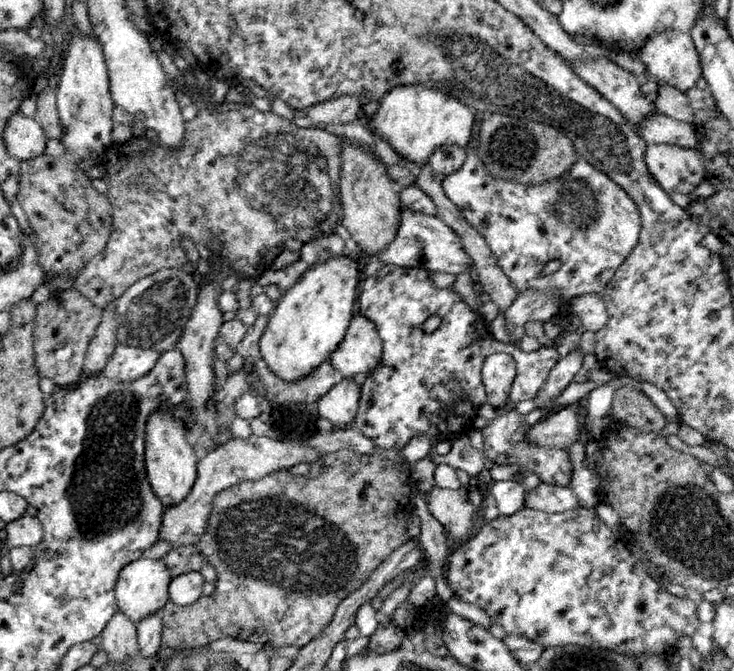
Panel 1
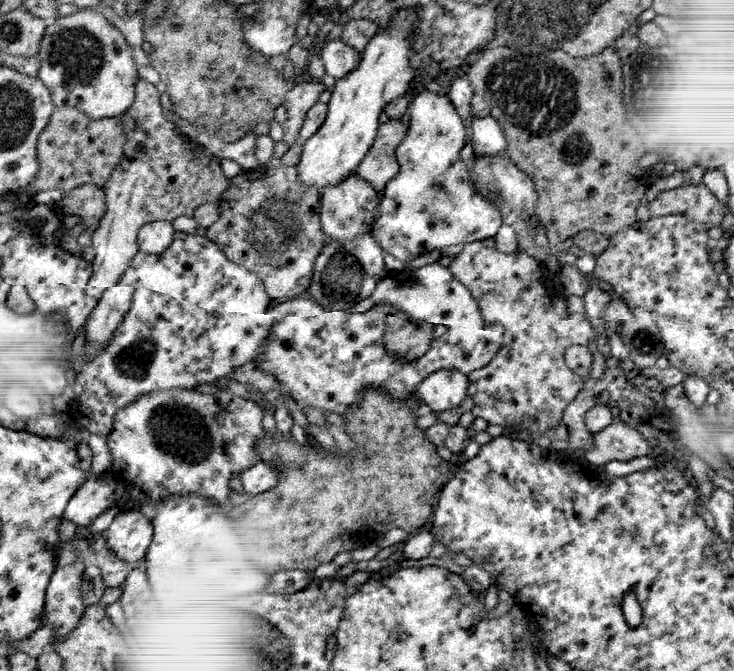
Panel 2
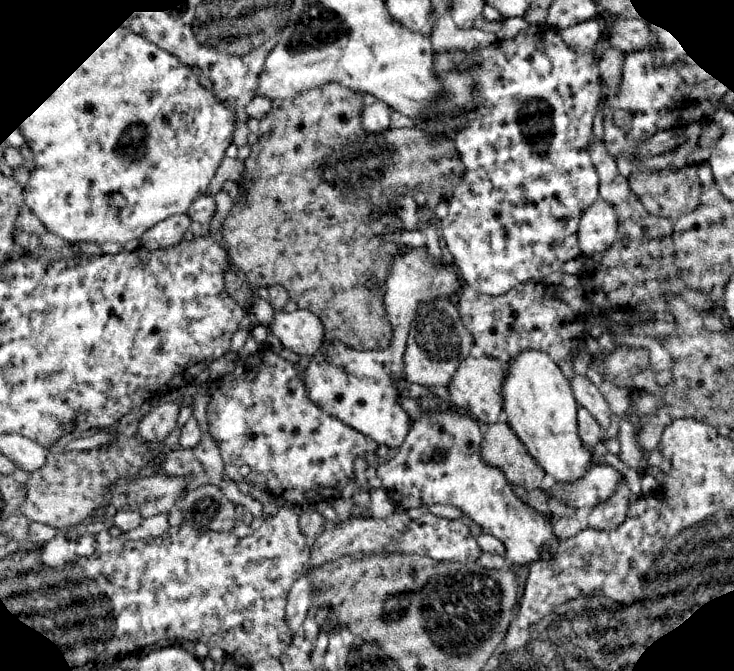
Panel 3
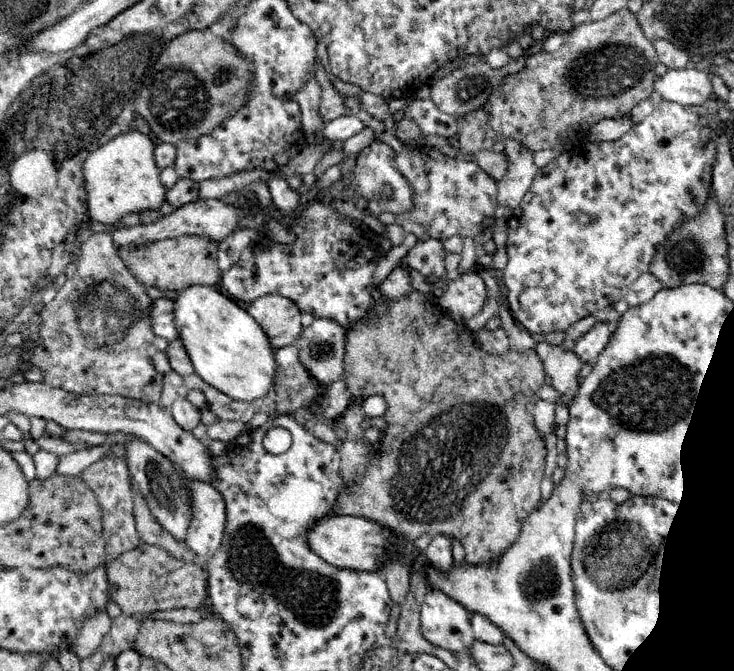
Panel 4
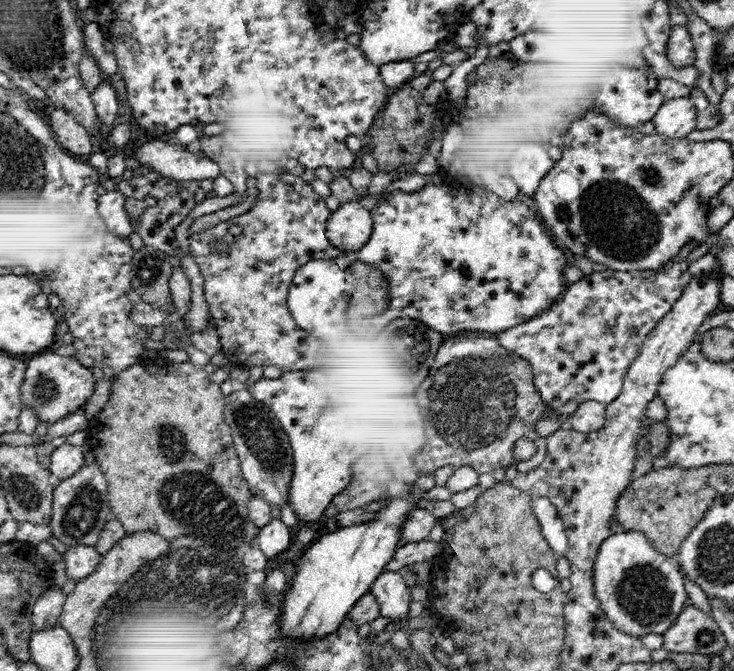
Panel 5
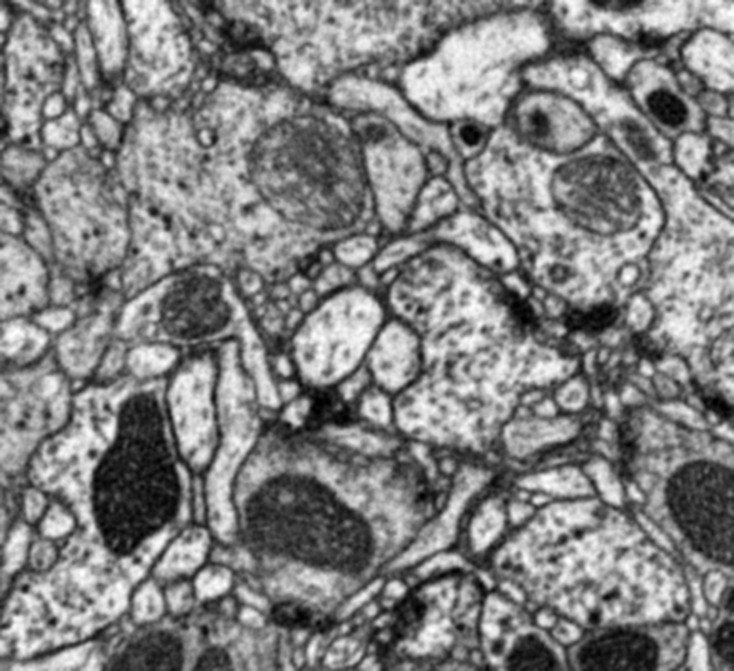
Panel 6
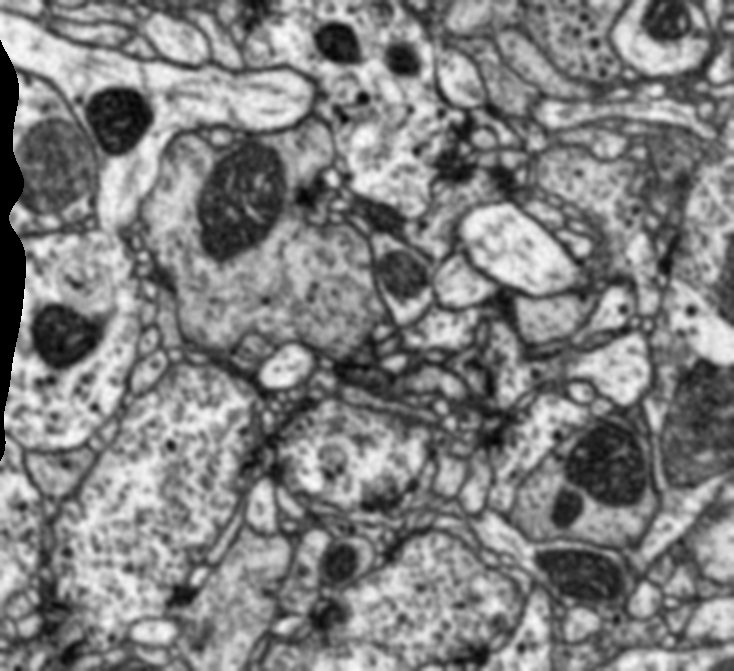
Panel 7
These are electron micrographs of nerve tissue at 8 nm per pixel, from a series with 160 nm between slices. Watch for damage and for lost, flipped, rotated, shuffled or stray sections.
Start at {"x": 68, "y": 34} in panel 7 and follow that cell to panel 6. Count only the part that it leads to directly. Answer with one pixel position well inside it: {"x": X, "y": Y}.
{"x": 149, "y": 606}

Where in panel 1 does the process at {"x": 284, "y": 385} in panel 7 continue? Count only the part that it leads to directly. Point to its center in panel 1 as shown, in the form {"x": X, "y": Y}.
{"x": 452, "y": 508}

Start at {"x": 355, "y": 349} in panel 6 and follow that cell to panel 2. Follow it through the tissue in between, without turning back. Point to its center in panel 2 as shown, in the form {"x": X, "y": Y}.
{"x": 334, "y": 153}

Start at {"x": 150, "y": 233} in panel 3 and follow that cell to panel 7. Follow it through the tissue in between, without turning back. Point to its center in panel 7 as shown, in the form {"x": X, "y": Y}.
{"x": 146, "y": 372}

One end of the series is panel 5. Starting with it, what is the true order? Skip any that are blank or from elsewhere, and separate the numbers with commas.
5, 2, 3, 7, 4, 1, 6

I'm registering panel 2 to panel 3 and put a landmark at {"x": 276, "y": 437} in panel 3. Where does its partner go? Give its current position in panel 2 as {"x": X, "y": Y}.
{"x": 546, "y": 345}

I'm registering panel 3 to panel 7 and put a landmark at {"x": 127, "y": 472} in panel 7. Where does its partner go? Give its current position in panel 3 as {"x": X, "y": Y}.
{"x": 91, "y": 305}

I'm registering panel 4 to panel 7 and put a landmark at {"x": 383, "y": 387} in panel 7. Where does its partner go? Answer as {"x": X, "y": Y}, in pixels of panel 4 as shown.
{"x": 367, "y": 246}

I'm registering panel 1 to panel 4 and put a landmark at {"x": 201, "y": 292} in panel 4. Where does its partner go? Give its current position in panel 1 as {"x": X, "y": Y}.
{"x": 339, "y": 254}

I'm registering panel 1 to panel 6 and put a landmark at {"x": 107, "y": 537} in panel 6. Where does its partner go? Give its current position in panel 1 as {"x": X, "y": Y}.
{"x": 81, "y": 549}

